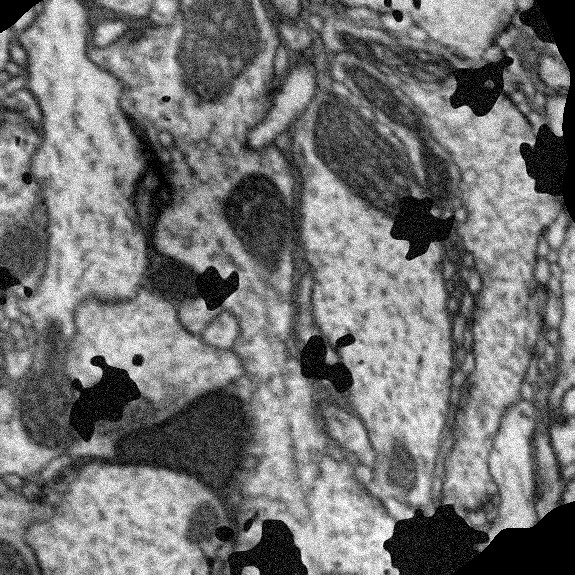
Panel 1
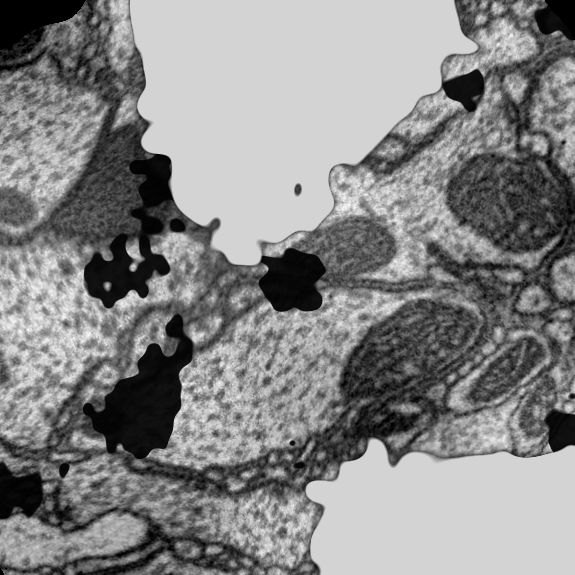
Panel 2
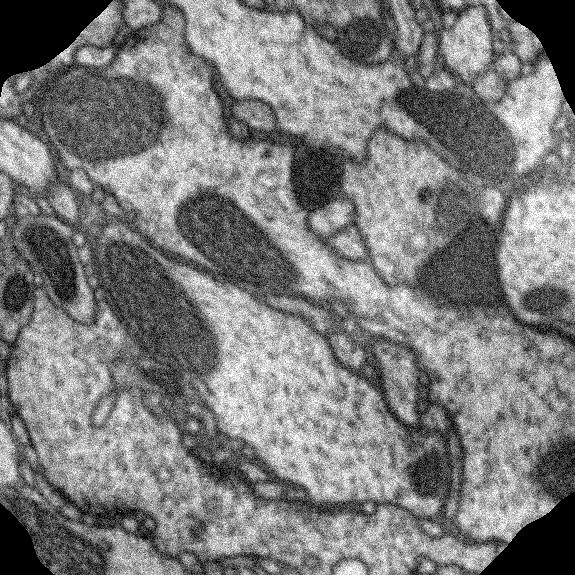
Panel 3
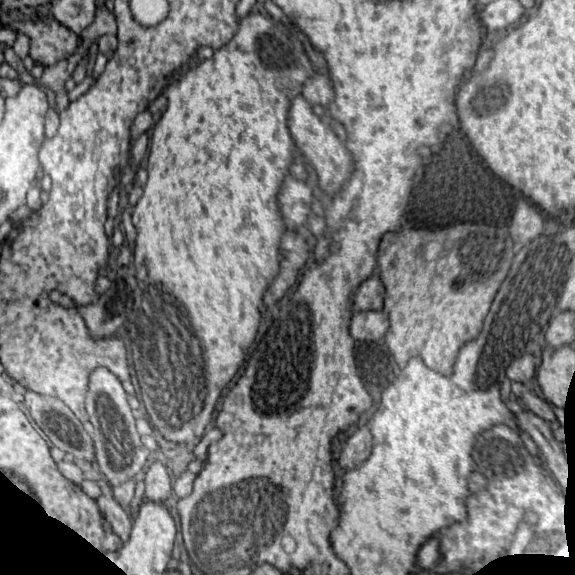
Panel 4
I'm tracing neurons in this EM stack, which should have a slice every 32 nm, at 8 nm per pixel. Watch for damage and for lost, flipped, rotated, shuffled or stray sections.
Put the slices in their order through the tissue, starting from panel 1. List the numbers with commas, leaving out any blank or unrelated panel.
1, 2, 4, 3

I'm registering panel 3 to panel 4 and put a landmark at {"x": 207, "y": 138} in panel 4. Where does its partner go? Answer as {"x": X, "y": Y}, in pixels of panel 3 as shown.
{"x": 321, "y": 437}

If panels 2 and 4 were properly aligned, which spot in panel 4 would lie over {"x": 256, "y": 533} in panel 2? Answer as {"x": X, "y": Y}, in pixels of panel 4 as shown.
{"x": 93, "y": 122}

